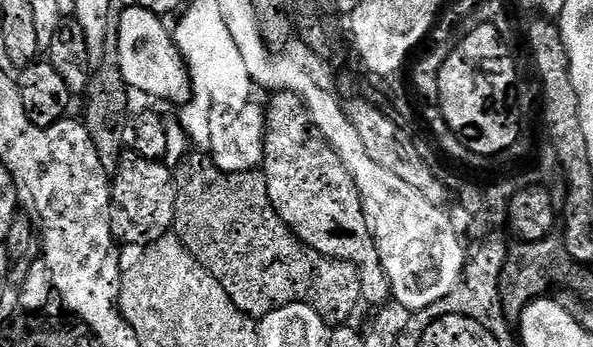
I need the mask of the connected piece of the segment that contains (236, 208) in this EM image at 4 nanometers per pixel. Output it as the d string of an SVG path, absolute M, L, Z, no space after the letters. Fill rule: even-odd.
M199 151L188 152L174 166L175 224L174 236L179 238L225 287L229 299L252 319L261 319L286 305L308 305L321 315L328 327L348 324L355 308L363 301L363 284L352 261L338 261L313 251L292 233L291 228L277 215L266 192L261 191L258 172L223 173L210 156Z

